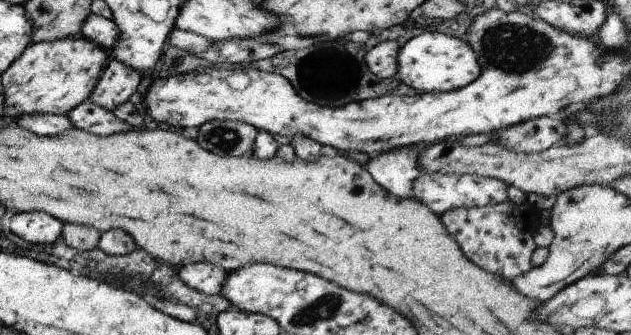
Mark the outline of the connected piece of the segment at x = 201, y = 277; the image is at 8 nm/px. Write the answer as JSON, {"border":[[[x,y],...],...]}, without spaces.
{"border":[[[194,263],[192,265],[182,265],[176,271],[182,283],[188,287],[205,295],[215,295],[222,293],[222,285],[226,279],[226,271],[218,267],[210,267],[210,263]]]}

